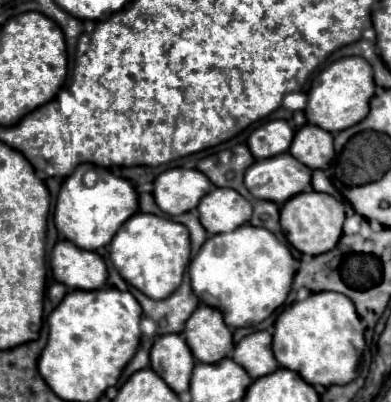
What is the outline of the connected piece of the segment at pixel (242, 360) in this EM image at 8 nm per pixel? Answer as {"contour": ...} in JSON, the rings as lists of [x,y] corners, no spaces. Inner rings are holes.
{"contour":[[[254,331],[246,335],[240,343],[236,343],[232,359],[238,365],[246,367],[246,373],[252,379],[258,379],[278,369],[272,353],[272,335],[268,331]]]}

